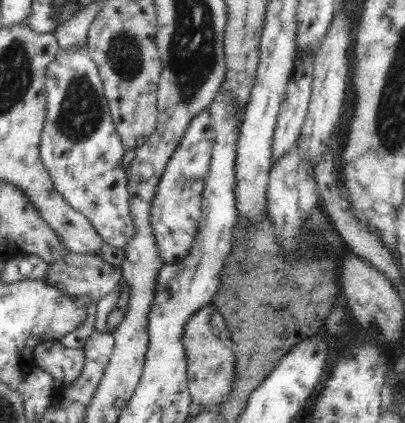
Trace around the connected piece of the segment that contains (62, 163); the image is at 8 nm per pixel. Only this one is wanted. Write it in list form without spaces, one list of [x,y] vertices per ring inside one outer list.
[[[84,43],[82,47],[71,48],[71,50],[60,51],[54,58],[54,61],[48,64],[46,70],[46,92],[47,92],[47,113],[46,118],[43,124],[43,132],[41,135],[40,142],[40,156],[42,164],[46,167],[46,170],[49,172],[50,178],[52,179],[54,190],[61,193],[62,198],[72,207],[74,210],[81,212],[89,221],[90,224],[94,227],[94,230],[103,238],[104,242],[111,244],[112,246],[118,248],[124,248],[126,243],[134,236],[134,223],[130,214],[130,197],[131,192],[129,192],[128,184],[129,179],[129,166],[124,167],[122,165],[122,157],[126,151],[118,133],[116,133],[116,128],[113,125],[113,120],[111,119],[111,112],[104,94],[104,89],[102,86],[101,77],[96,67],[96,64],[87,51],[87,43]]]

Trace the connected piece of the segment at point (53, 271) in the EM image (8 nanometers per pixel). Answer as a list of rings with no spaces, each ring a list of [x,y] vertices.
[[[66,253],[60,260],[49,263],[46,284],[56,285],[58,290],[69,292],[71,296],[77,296],[77,300],[86,306],[96,305],[109,292],[117,288],[123,281],[123,273],[120,266],[108,264],[100,255],[80,253]]]

